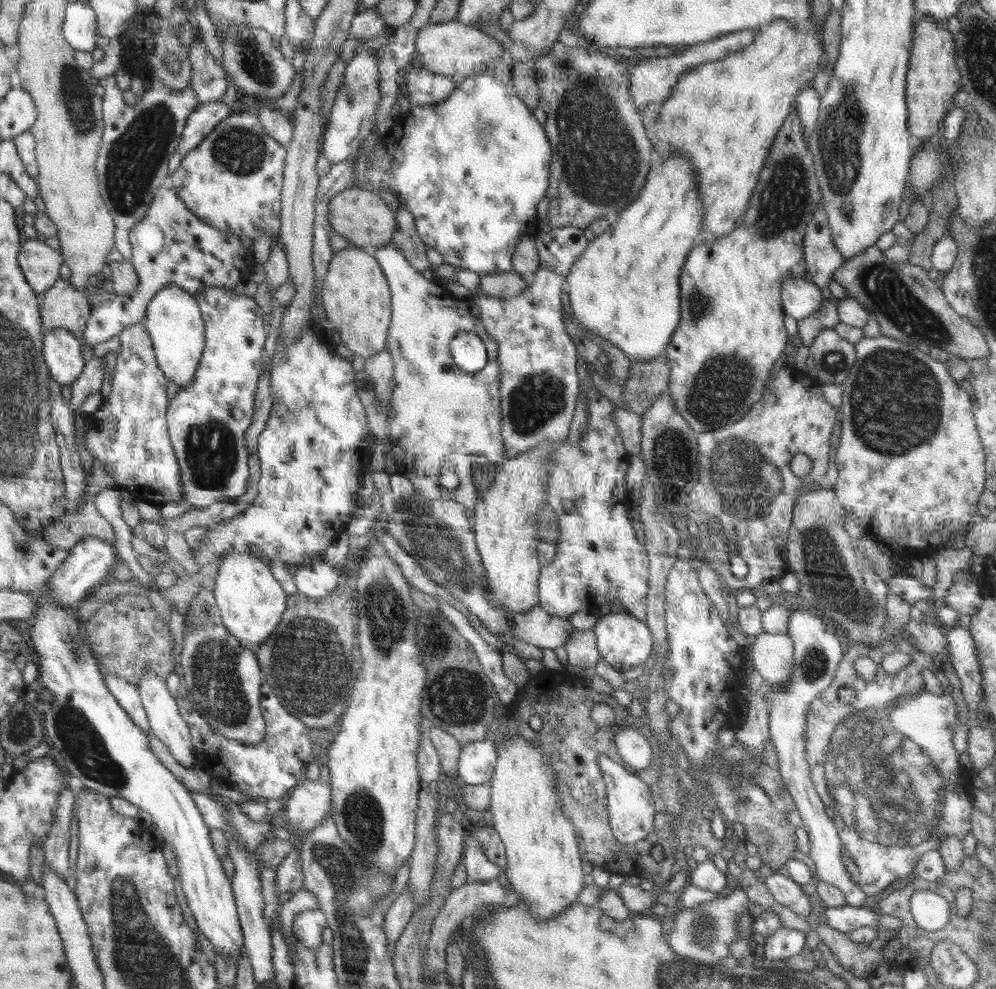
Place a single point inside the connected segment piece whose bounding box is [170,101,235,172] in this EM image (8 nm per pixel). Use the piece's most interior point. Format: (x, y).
(202, 122)

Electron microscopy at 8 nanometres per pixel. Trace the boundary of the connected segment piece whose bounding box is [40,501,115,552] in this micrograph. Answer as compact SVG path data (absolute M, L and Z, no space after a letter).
M85 501L80 508L72 509L46 527L40 535L54 549L70 552L72 547L88 536L98 537L114 544L114 530L98 512L92 501Z

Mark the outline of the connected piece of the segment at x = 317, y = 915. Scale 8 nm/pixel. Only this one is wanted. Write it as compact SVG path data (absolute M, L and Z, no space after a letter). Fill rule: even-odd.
M320 909L303 910L294 917L289 932L293 932L293 936L306 948L319 948L324 928L326 920Z

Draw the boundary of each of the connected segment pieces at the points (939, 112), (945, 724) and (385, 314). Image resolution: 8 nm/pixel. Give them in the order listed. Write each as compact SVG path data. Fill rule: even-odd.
M921 18L913 24L912 50L906 76L906 103L909 134L922 140L933 138L938 126L953 106L953 96L961 91L960 73L956 65L956 42L945 20Z
M855 644L853 647L850 647L835 672L834 681L832 681L821 696L816 698L811 704L806 717L805 749L811 770L811 779L816 792L819 794L819 797L825 803L830 804L836 812L833 823L843 846L841 857L844 868L848 871L848 874L851 876L851 881L856 886L859 886L867 896L874 896L886 887L892 886L892 884L894 886L899 885L898 880L900 880L900 878L907 880L910 874L914 874L915 866L918 862L917 858L920 858L926 851L937 850L940 843L946 840L946 837L956 836L956 838L962 840L966 834L968 834L972 826L971 817L972 812L974 812L972 794L975 787L971 781L971 770L966 770L966 768L960 766L958 758L961 755L954 749L952 743L954 730L957 727L957 706L951 697L951 692L949 692L949 682L948 679L944 677L942 668L937 668L935 674L936 678L940 681L940 686L942 686L942 694L936 694L936 696L925 689L921 675L916 678L908 677L904 669L900 670L900 672L896 672L896 674L889 675L880 667L878 668L876 678L874 678L874 684L872 684L866 680L862 680L862 678L856 674L856 670L854 670L854 660L856 660L856 658L862 658L862 656L869 657L869 652L870 648L868 646ZM839 688L855 688L855 699L850 704L842 704L838 696Z
M351 246L331 258L321 288L321 300L328 321L334 324L348 350L364 359L383 350L390 324L390 292L382 267L370 256L371 249Z

